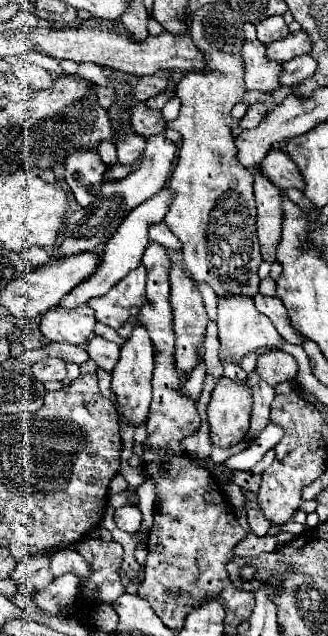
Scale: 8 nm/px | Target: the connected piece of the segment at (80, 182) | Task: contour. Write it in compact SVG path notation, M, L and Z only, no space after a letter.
M76 151L66 159L66 183L80 207L88 207L100 191L106 165L94 151Z

